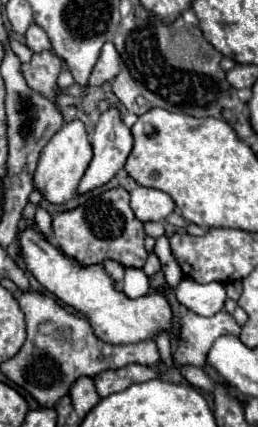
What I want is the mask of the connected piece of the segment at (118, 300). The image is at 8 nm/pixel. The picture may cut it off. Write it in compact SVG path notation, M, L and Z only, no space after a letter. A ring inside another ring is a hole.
M26 229L24 233L20 233L20 247L22 247L22 257L28 265L28 269L34 273L34 277L40 281L40 285L50 291L52 295L56 295L62 303L82 311L88 319L90 319L90 325L94 327L94 333L102 339L102 341L108 341L108 343L136 343L136 341L144 341L144 339L152 339L158 335L158 331L168 331L170 325L172 325L172 311L170 311L170 305L166 301L166 297L160 293L162 285L166 283L164 281L164 273L156 273L150 281L152 285L152 293L150 295L144 295L140 299L128 299L124 293L116 291L114 287L114 281L110 279L110 275L104 271L102 265L80 265L78 261L74 259L68 259L64 253L60 253L58 247L54 247L52 243L48 243L44 239L45 235L38 231L38 229Z

